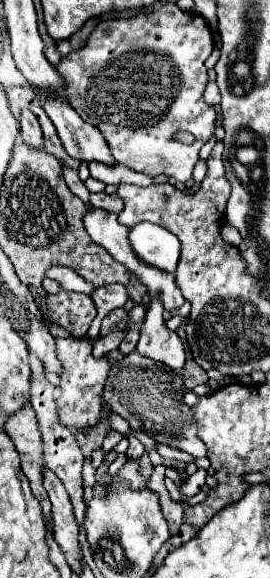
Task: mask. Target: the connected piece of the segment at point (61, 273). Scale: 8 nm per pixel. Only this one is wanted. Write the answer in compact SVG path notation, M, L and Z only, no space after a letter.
M50 267L46 271L46 277L52 279L52 281L56 281L60 285L60 291L76 291L76 293L92 295L92 291L96 289L92 283L84 281L80 275L76 275L68 267Z

